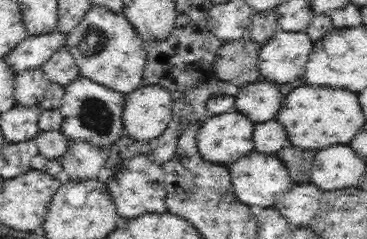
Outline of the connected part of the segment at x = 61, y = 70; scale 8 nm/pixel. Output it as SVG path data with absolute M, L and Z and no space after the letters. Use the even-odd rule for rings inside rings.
M64 46L58 48L51 58L42 66L46 78L51 83L68 86L81 76L80 69L73 54Z

